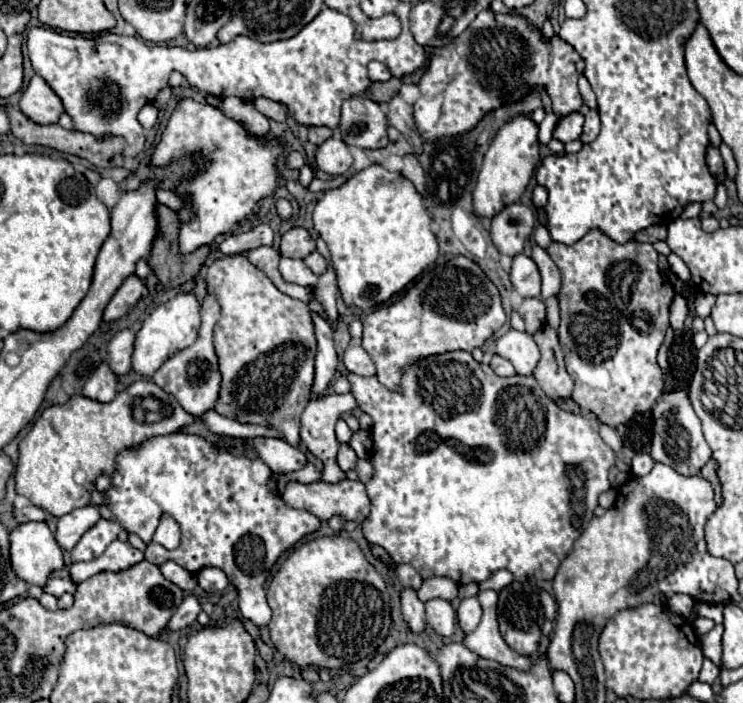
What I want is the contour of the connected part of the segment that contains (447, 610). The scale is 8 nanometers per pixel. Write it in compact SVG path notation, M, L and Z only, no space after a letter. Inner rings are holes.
M432 598L426 602L426 620L442 636L452 636L456 624L456 612L446 600Z

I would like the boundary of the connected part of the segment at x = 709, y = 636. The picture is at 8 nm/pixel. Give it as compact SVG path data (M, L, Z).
M716 624L710 632L706 632L700 640L700 648L702 648L702 654L712 660L716 666L720 666L720 636L724 632L724 626L722 624Z

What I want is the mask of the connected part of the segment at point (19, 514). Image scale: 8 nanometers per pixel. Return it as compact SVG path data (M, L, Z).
M26 506L22 510L14 508L14 518L18 522L30 522L30 520L46 520L46 512L42 508L36 506Z

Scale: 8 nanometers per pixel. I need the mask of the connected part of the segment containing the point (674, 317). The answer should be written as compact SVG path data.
M676 294L674 304L672 304L672 308L670 308L670 326L672 326L672 330L674 330L674 336L680 336L682 326L684 326L684 318L686 318L686 312L688 312L686 300L684 300L680 294Z

